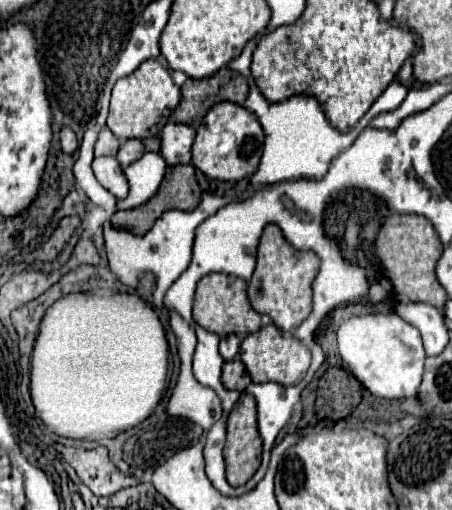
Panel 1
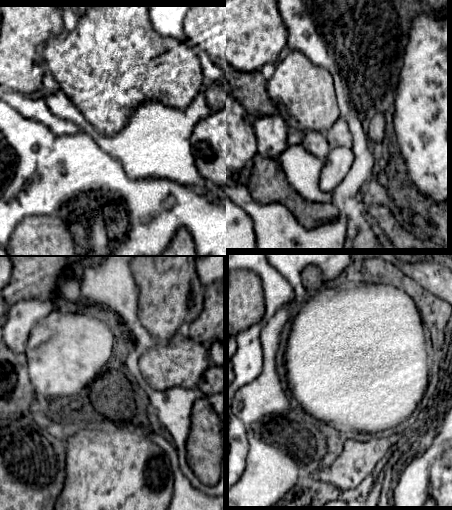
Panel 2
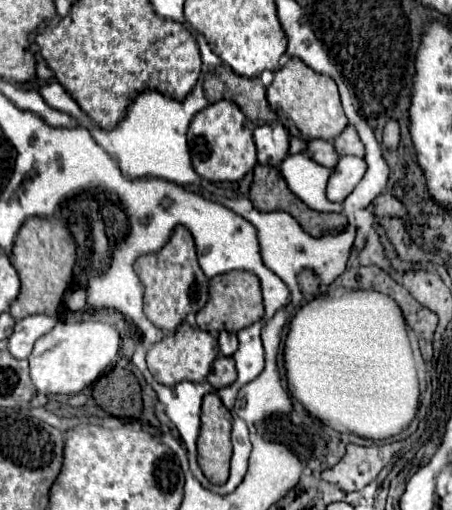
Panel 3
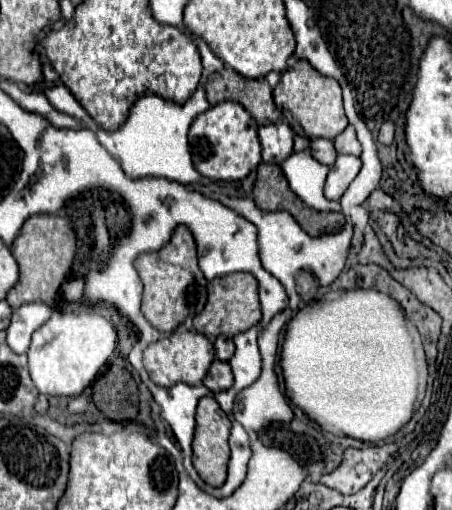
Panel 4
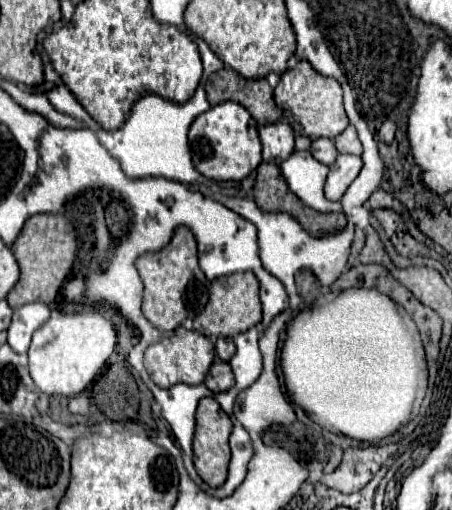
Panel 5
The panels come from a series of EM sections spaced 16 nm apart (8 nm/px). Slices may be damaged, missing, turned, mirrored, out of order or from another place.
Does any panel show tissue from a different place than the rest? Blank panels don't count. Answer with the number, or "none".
none

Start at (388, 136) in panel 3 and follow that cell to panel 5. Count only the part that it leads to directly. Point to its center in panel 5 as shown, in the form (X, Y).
(388, 131)

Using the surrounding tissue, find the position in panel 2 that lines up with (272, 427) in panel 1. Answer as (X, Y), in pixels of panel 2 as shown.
(175, 427)

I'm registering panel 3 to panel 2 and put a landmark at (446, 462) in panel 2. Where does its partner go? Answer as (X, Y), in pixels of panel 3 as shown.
(451, 471)

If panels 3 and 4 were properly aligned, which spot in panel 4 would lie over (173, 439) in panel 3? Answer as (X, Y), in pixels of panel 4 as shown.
(167, 439)

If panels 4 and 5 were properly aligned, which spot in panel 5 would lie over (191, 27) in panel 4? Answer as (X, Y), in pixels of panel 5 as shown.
(191, 27)

